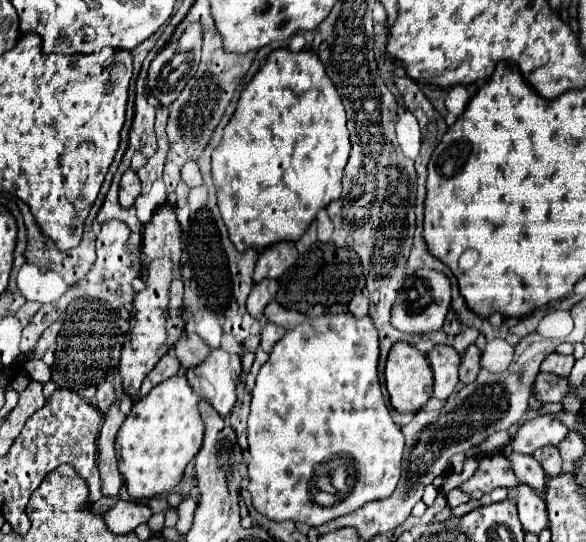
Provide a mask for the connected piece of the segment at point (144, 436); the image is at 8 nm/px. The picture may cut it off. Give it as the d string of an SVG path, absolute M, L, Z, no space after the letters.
M183 374L161 382L147 396L133 404L133 410L125 418L115 442L115 448L121 456L119 472L131 498L151 498L171 492L179 484L185 466L195 458L203 440L205 426L197 406L199 396L195 390L191 390L191 384Z

